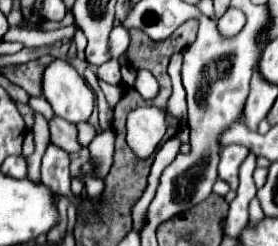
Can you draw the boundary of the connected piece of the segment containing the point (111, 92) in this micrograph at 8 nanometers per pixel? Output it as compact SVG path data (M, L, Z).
M99 79L99 87L103 89L103 93L105 93L105 97L107 97L107 103L109 103L111 107L115 107L117 101L121 99L121 95L123 95L123 85L121 85L121 83L119 83L119 85L111 85L111 83L103 83L103 81Z

